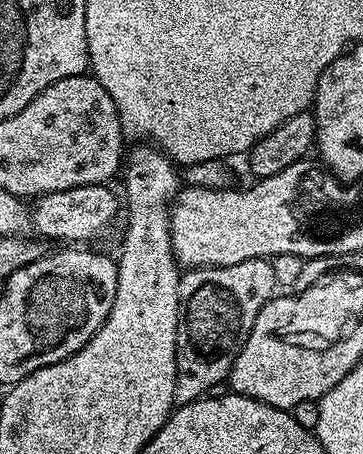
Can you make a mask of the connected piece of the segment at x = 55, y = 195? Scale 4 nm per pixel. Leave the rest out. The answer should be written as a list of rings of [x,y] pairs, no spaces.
[[[92,184],[91,186],[75,186],[71,190],[55,190],[51,194],[43,194],[36,197],[31,204],[31,226],[37,230],[36,235],[46,241],[69,240],[65,242],[85,242],[92,236],[100,234],[104,228],[113,224],[117,216],[117,196],[112,192],[112,187],[103,184]]]

